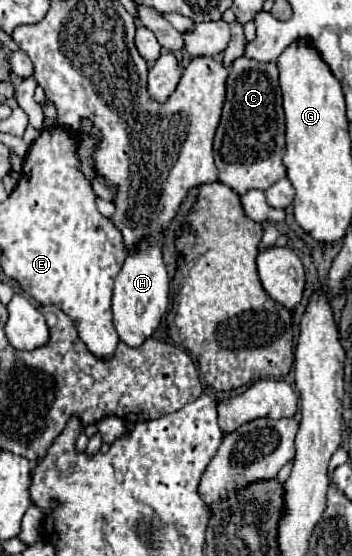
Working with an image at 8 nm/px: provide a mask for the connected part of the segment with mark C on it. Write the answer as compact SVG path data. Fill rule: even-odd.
M239 57L233 61L231 73L227 77L223 115L213 143L213 157L219 169L219 181L229 185L237 195L243 195L251 189L265 191L275 181L285 177L285 167L281 161L283 155L285 155L285 113L283 113L283 97L279 87L277 63L259 63L247 57Z

